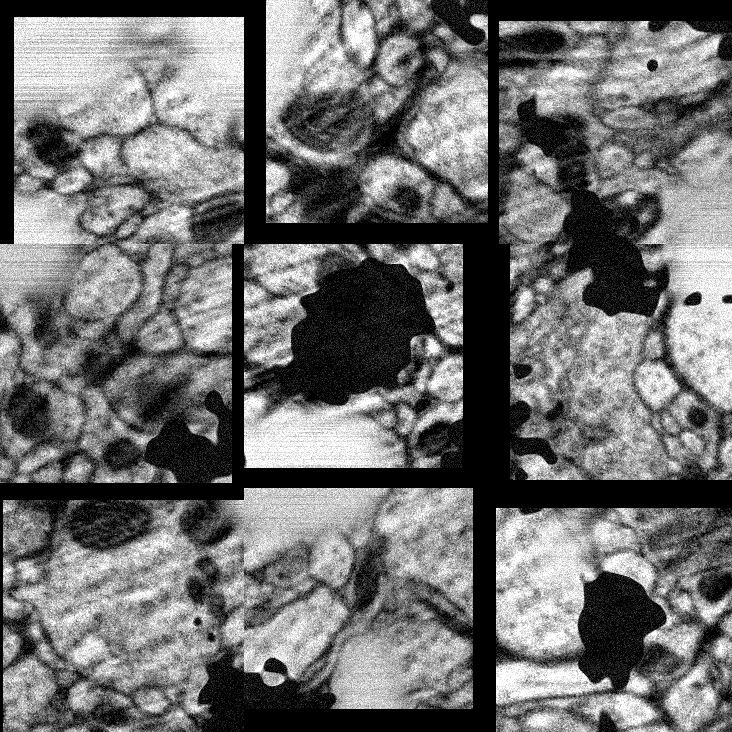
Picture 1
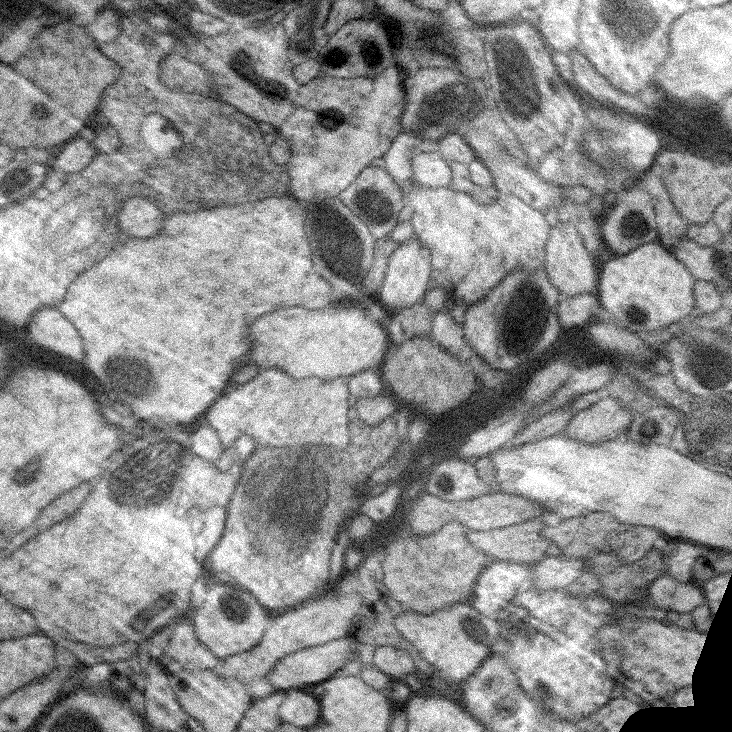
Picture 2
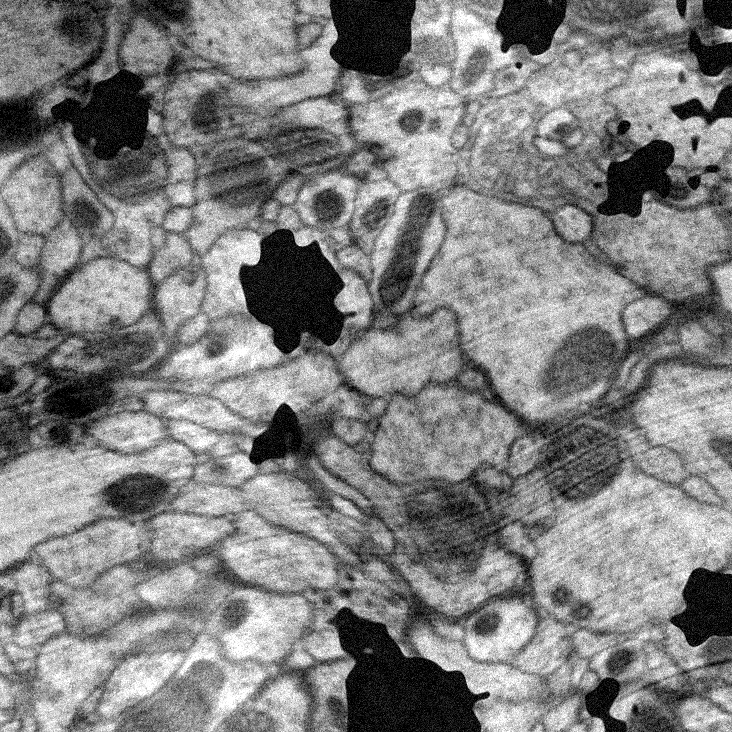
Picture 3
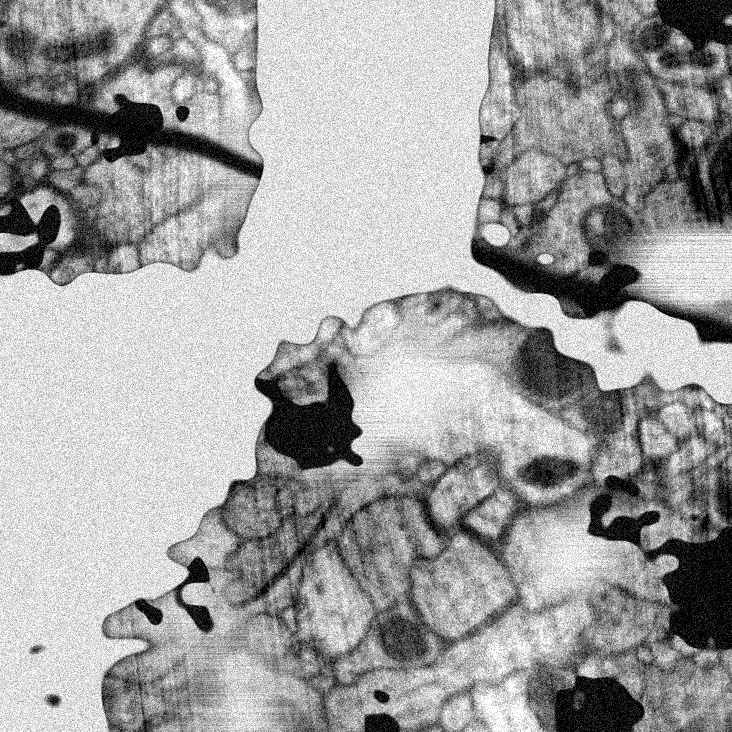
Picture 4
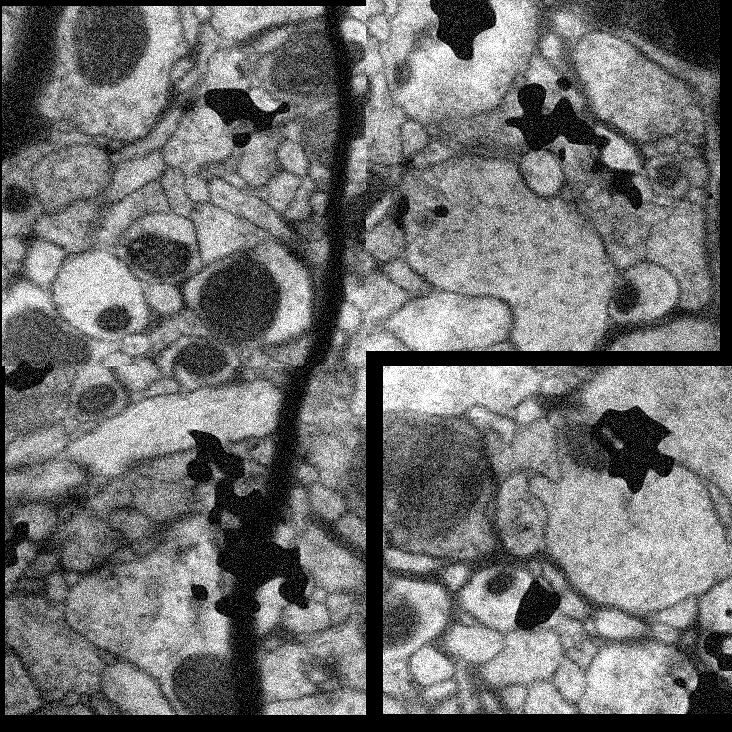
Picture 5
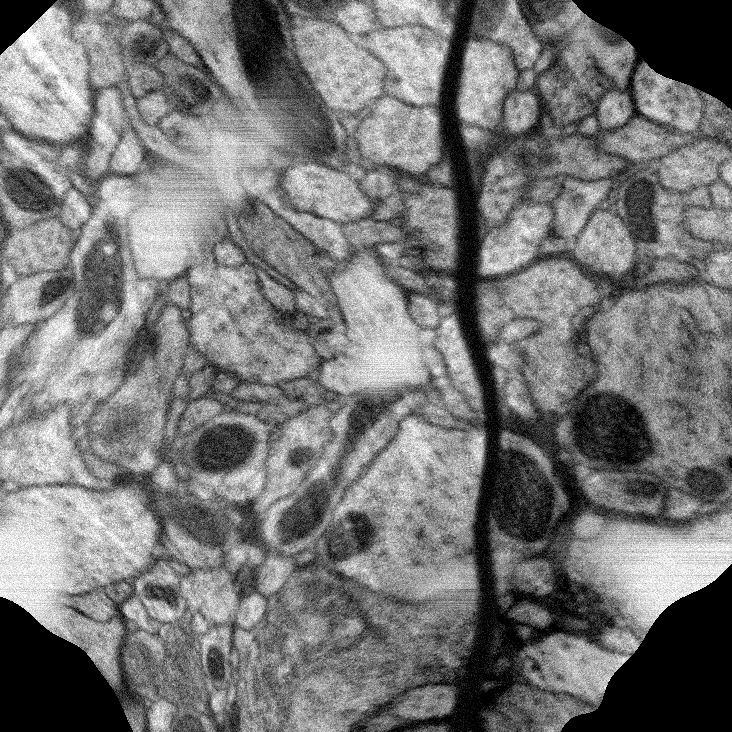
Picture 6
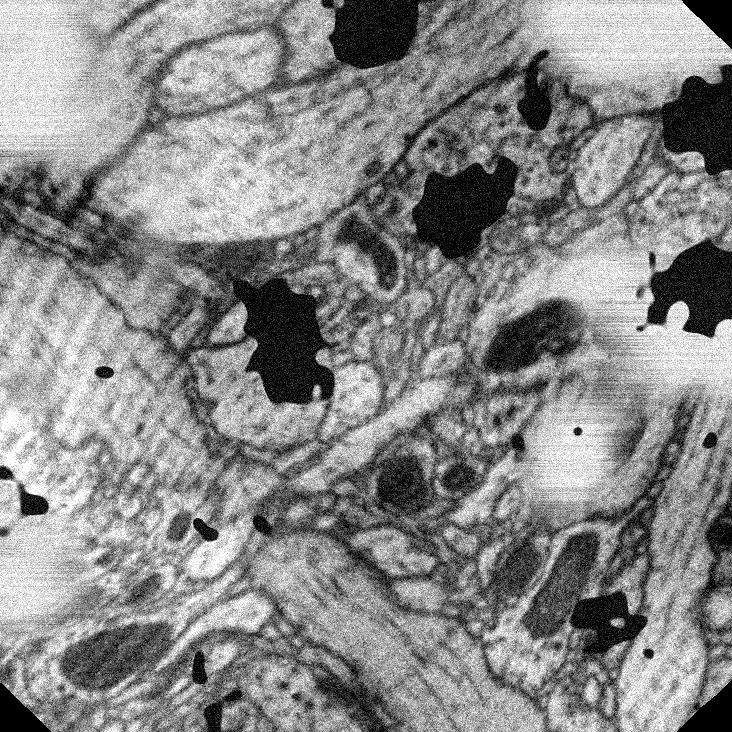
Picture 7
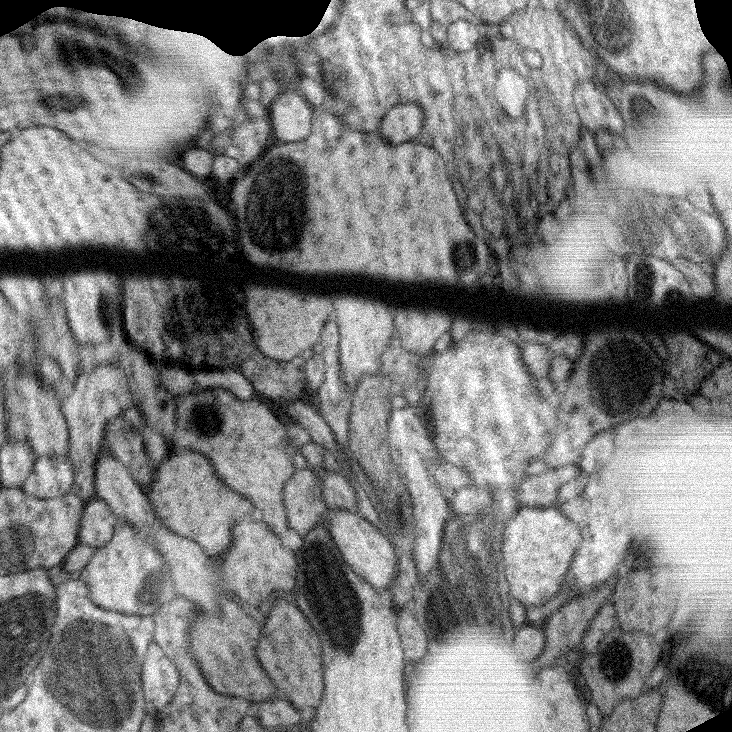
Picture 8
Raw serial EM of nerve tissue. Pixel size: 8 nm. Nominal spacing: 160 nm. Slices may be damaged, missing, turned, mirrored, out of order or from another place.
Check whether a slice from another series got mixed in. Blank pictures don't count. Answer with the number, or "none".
7

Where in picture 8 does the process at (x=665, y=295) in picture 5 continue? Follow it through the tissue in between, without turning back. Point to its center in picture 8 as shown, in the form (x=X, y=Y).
(x=289, y=116)

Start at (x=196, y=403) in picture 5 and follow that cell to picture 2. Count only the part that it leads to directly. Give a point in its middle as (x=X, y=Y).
(x=650, y=487)

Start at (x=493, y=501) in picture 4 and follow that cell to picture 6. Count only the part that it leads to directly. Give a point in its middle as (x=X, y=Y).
(x=381, y=186)

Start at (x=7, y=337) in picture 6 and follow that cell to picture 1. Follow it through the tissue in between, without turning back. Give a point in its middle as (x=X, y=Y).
(x=615, y=156)

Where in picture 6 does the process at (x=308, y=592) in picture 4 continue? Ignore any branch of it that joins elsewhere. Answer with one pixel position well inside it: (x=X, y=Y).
(x=509, y=245)

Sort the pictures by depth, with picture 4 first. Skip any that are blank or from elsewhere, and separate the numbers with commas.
4, 1, 6, 8, 3, 2, 5

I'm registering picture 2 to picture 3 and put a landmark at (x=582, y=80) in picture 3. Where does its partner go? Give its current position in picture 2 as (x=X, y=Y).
(x=138, y=64)

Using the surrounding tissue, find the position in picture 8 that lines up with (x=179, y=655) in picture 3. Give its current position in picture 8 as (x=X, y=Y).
(x=152, y=631)

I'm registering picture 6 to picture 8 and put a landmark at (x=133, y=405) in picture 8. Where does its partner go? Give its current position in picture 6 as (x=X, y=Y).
(x=524, y=221)

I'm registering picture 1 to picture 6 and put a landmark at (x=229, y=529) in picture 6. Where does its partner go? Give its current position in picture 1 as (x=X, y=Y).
(x=644, y=673)

